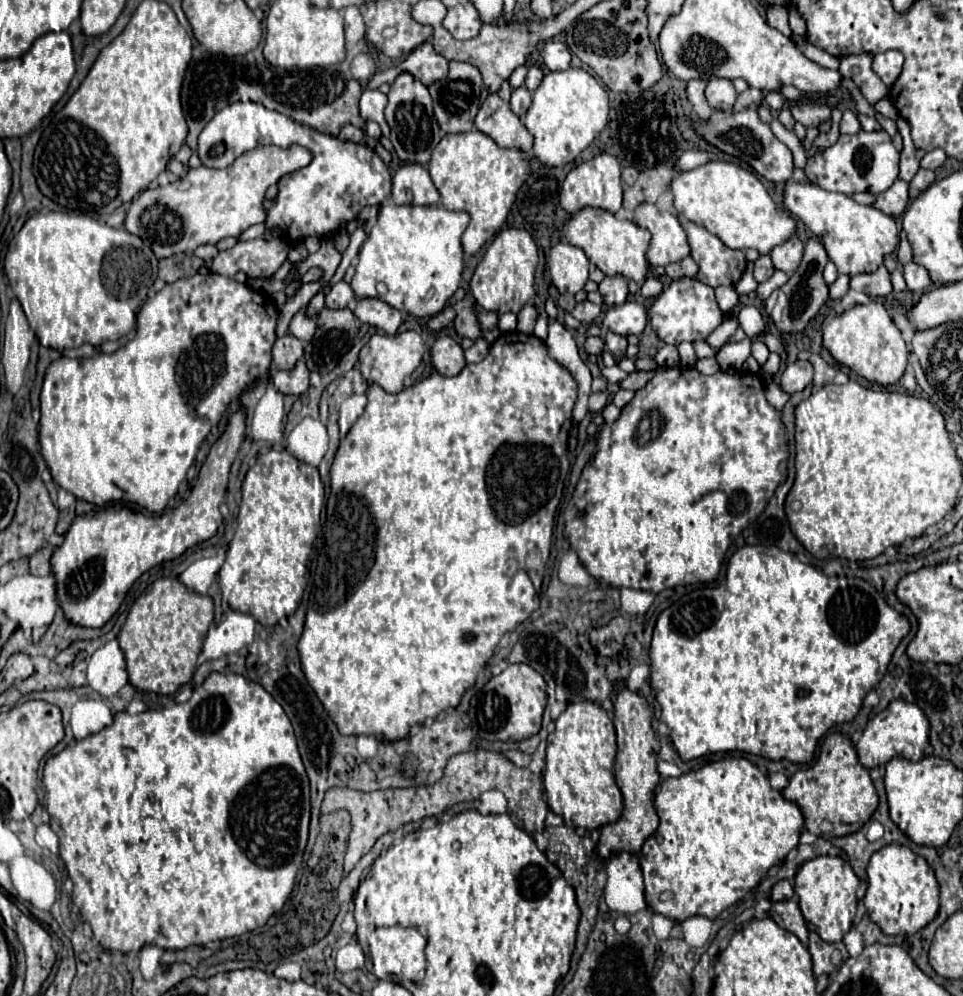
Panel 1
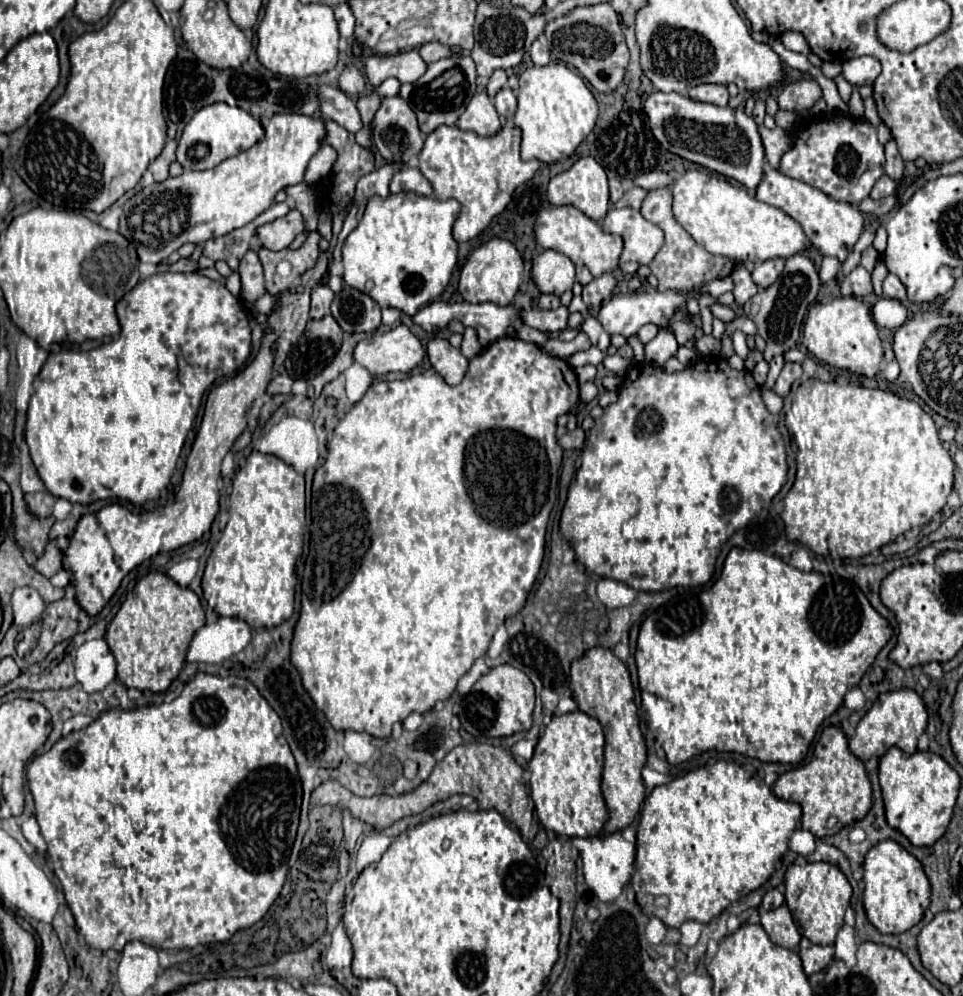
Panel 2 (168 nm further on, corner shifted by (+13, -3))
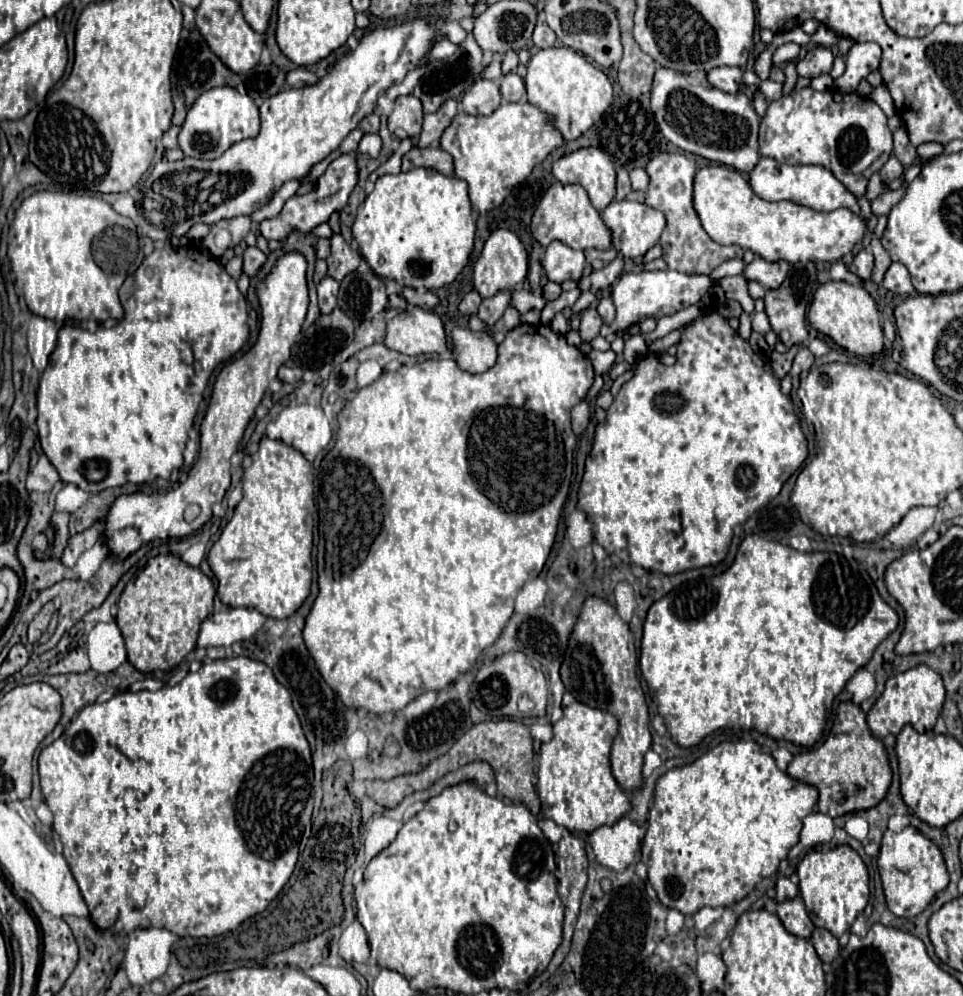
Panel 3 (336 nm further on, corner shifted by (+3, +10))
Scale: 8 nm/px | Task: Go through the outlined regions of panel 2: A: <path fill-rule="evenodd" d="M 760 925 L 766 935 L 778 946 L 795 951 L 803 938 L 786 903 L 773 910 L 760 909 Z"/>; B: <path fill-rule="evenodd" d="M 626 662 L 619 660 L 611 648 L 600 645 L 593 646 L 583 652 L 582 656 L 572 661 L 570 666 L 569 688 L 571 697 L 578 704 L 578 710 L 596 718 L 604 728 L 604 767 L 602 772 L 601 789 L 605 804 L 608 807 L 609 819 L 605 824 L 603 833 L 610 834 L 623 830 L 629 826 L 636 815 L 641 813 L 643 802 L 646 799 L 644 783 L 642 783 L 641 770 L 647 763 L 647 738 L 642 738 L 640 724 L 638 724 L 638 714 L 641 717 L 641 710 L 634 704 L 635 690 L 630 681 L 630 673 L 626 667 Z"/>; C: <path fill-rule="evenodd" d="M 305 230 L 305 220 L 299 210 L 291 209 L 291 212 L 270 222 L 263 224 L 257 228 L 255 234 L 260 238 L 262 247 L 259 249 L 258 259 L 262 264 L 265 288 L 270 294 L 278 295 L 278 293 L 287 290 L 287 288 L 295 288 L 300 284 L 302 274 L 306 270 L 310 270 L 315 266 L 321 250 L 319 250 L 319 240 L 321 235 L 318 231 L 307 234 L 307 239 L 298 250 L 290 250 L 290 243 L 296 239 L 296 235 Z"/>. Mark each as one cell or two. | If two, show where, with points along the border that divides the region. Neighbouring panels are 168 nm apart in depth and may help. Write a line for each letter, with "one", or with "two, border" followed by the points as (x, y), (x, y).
A: one
B: one
C: two, border (262, 247), (274, 251), (288, 247)

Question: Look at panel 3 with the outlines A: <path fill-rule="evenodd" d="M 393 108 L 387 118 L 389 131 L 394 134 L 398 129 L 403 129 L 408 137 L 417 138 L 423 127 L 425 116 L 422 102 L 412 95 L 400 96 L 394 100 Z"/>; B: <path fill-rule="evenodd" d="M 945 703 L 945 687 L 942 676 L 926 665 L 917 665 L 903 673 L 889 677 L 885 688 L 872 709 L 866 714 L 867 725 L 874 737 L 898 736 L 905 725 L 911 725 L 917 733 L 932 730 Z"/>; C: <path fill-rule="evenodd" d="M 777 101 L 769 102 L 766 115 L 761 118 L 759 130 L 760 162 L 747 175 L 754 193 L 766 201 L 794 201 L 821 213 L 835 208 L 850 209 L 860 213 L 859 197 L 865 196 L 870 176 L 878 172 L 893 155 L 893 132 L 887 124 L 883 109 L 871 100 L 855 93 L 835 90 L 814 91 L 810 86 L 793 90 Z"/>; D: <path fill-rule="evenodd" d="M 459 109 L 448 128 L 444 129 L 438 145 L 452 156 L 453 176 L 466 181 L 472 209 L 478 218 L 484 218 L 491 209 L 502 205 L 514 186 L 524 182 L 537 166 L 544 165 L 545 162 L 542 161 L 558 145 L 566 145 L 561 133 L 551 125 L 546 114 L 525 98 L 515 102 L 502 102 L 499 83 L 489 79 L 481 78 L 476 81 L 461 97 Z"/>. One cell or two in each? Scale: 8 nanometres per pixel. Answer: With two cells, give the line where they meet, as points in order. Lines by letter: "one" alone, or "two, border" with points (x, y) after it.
A: one
B: one
C: two, border (761, 156), (771, 156), (779, 162), (788, 164), (810, 163), (824, 166), (857, 198)
D: two, border (502, 102), (487, 115), (472, 115), (459, 110)

